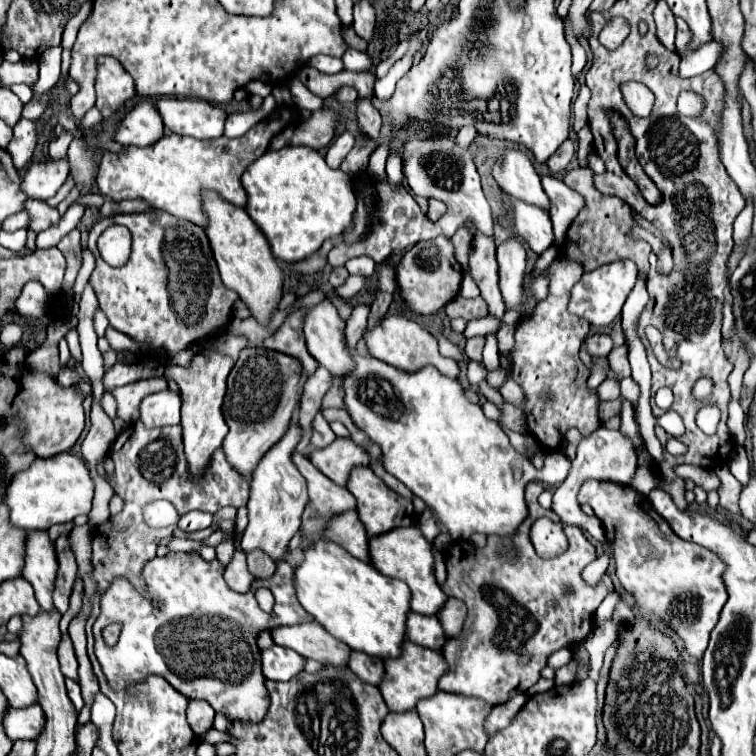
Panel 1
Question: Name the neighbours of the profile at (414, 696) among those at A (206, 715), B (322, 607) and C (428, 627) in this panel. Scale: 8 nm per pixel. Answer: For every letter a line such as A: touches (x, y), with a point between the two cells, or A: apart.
A: apart
B: touches (400, 652)
C: touches (421, 645)

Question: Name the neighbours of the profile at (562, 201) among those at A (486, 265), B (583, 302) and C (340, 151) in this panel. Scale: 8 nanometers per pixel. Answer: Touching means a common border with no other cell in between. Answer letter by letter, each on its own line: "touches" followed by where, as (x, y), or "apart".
A: apart
B: apart
C: apart

